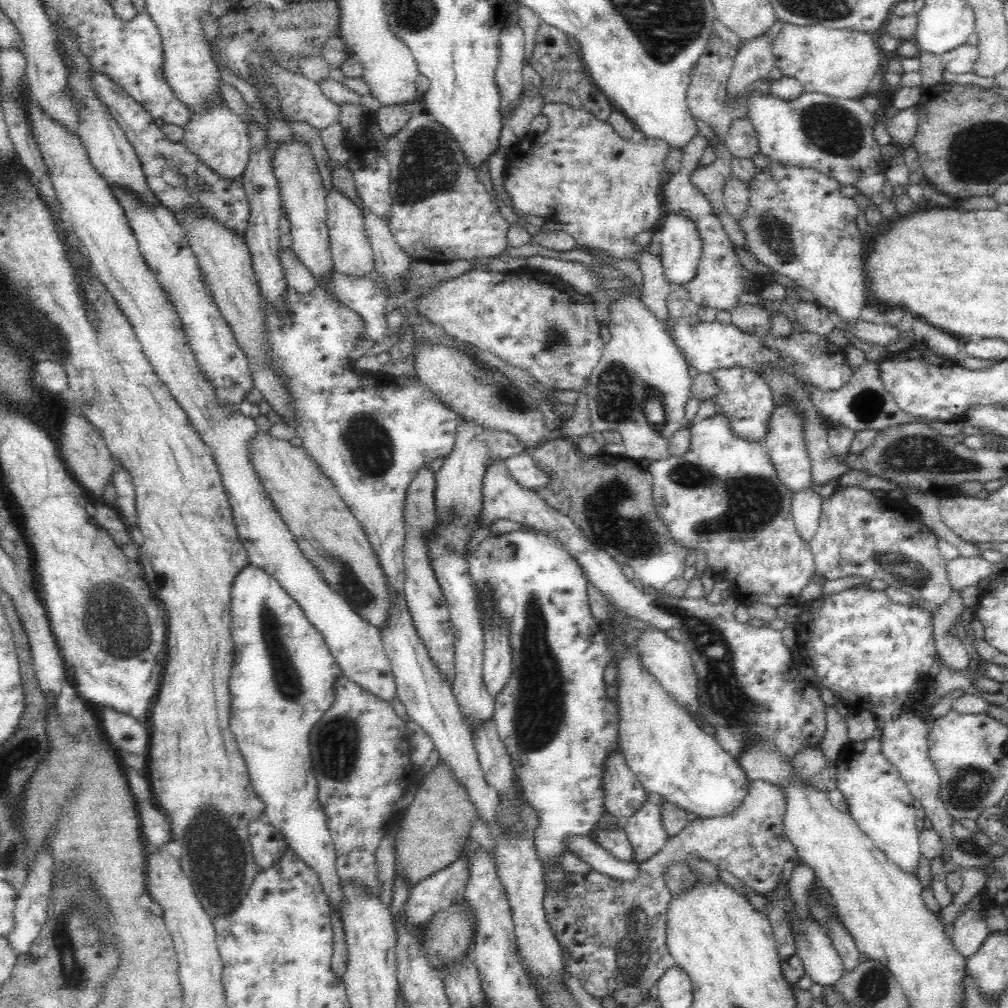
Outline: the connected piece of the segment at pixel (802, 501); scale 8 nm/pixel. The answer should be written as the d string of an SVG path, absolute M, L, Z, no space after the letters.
M808 488L808 490L802 490L802 492L794 492L791 504L798 535L808 545L819 527L822 506L822 498L820 498L820 494L815 488Z

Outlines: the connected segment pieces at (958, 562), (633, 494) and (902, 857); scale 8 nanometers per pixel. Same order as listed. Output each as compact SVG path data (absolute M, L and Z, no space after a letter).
M957 557L949 560L945 567L951 591L962 593L969 586L976 586L980 580L993 574L993 564L984 557Z
M556 438L530 451L534 462L551 478L550 486L540 490L540 496L559 513L562 513L582 530L586 538L604 550L622 566L631 566L636 580L645 586L654 587L658 592L673 597L682 597L688 582L683 580L686 557L692 551L672 538L664 520L656 512L653 501L653 476L649 469L644 469L639 461L612 454L586 456L577 445L568 440Z
M873 737L862 742L850 742L836 760L836 768L837 789L846 797L849 813L858 827L888 861L900 867L906 875L917 876L921 832L916 829L915 798L900 772L884 757L880 740Z

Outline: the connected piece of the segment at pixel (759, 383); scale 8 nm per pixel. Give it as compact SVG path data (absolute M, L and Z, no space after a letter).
M743 366L716 369L711 373L719 386L719 393L714 398L718 412L729 418L730 426L736 434L746 440L762 443L762 438L766 436L768 418L770 418L770 412L774 406L773 394L768 380L755 370Z

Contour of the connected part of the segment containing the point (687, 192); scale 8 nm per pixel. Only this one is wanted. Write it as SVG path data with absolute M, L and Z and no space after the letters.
M699 133L692 138L689 144L682 150L681 168L676 174L673 174L666 183L662 184L662 199L668 200L664 203L664 211L670 213L680 213L686 215L692 223L698 227L700 239L702 239L701 258L698 264L696 275L692 281L682 286L690 294L690 303L696 307L715 308L717 311L724 310L733 313L733 310L740 304L742 297L748 294L756 295L758 289L761 289L765 282L759 277L746 270L744 265L740 263L736 253L736 248L730 241L726 230L718 215L714 213L712 204L706 198L706 195L692 184L692 173L701 167L700 160L707 149L709 141Z

